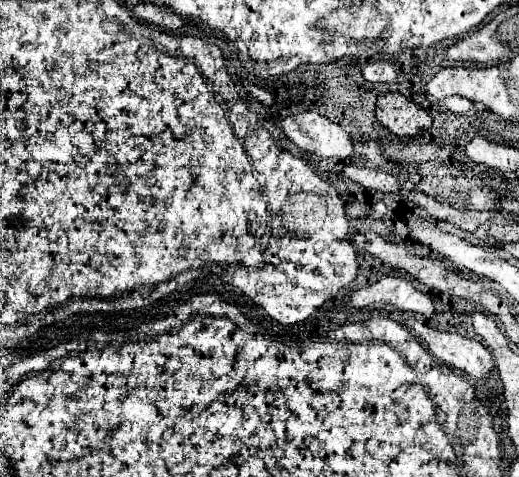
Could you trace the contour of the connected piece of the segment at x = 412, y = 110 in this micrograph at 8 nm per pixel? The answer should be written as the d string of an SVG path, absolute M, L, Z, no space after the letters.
M386 93L378 97L376 117L388 119L386 129L394 131L394 135L422 135L426 127L432 123L430 111L412 103L400 93Z

